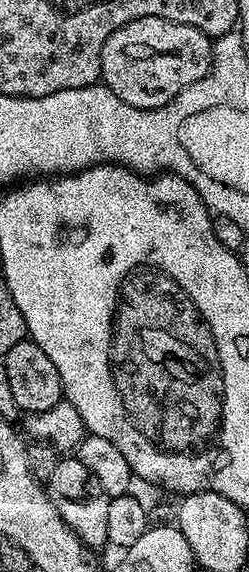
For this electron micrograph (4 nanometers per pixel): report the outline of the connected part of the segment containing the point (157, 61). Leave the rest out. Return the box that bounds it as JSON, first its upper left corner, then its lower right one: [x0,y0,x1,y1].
[100,16,212,108]

